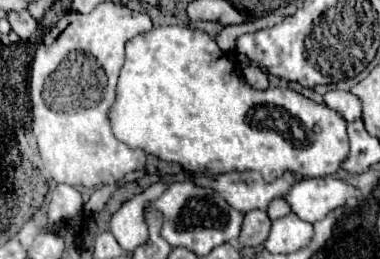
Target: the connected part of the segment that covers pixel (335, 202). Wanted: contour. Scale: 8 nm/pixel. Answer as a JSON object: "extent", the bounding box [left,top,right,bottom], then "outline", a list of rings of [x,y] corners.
{"extent":[287,177,361,223],"outline":[[[337,177],[301,179],[287,197],[293,213],[309,223],[325,219],[333,209],[343,207],[349,199],[361,199],[361,191]]]}

